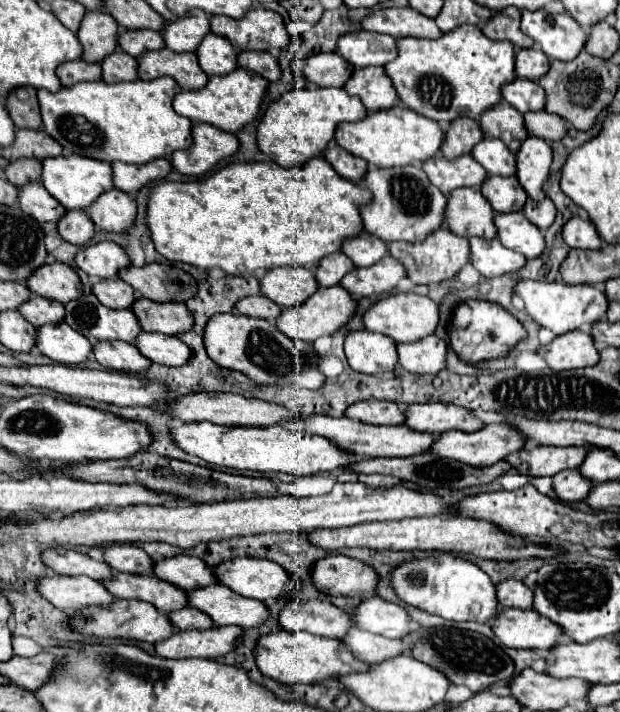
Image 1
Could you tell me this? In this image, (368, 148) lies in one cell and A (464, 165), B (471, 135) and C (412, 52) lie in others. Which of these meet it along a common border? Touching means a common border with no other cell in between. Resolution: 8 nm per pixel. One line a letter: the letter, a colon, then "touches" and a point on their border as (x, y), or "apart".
A: touches (430, 158)
B: touches (442, 142)
C: touches (420, 114)

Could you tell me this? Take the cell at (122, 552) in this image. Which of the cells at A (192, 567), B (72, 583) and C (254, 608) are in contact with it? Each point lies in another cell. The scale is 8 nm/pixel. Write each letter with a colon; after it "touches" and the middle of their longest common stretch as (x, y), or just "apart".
A: touches (153, 567)
B: apart
C: apart

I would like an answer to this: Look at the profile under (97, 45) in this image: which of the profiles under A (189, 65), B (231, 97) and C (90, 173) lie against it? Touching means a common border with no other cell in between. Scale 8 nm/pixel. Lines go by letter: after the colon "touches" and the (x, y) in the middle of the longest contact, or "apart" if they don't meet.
A: apart
B: apart
C: apart

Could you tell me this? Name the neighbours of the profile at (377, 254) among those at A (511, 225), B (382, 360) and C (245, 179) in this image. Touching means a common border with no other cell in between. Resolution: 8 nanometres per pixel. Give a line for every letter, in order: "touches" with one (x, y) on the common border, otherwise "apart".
A: apart
B: apart
C: touches (351, 239)

